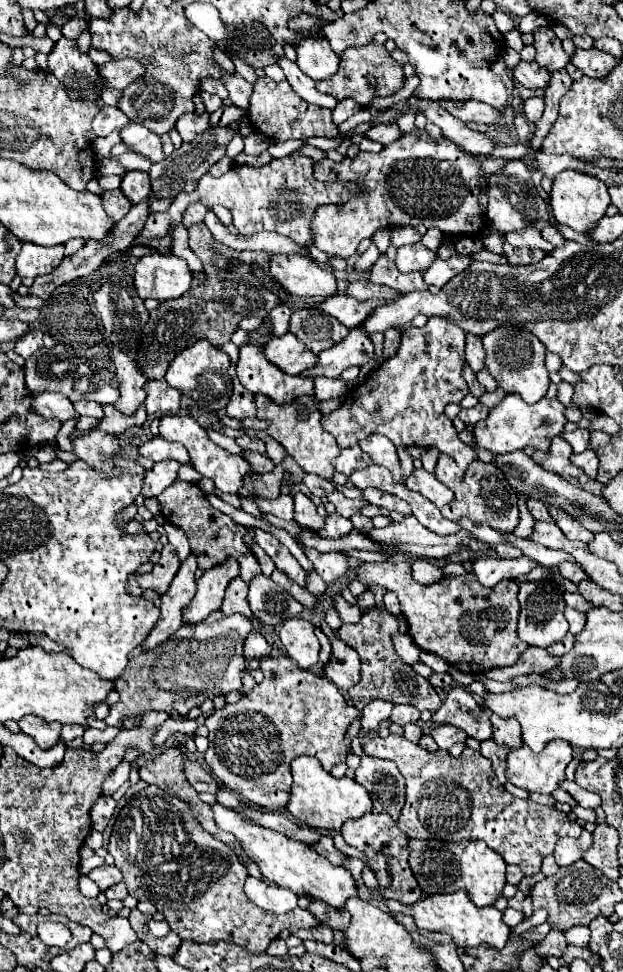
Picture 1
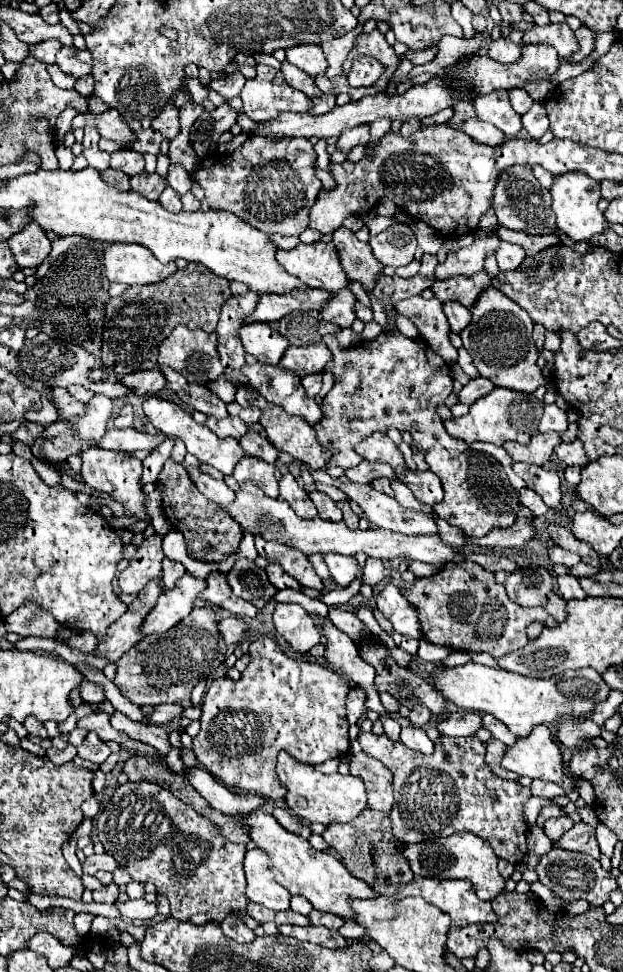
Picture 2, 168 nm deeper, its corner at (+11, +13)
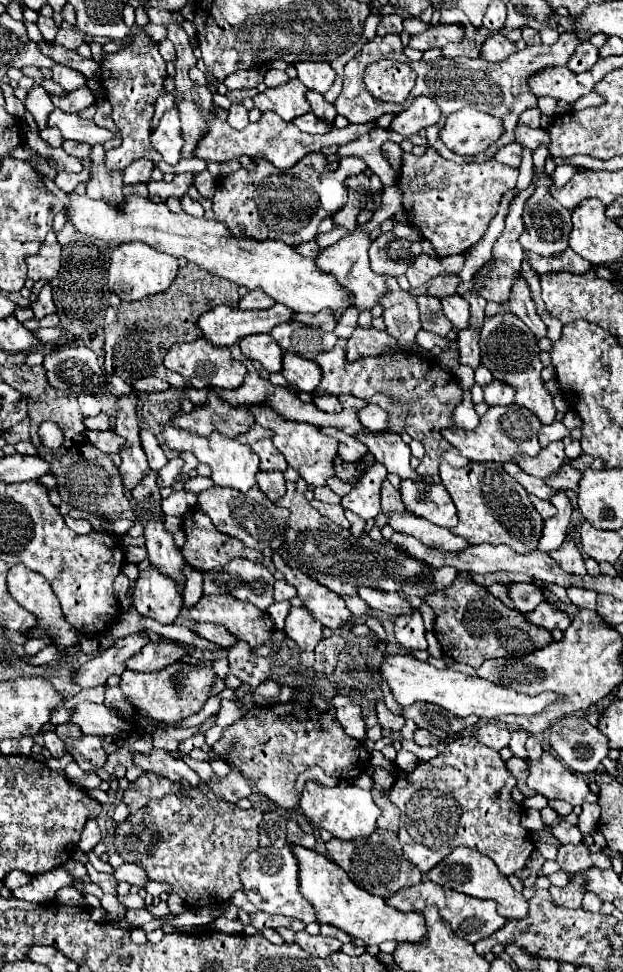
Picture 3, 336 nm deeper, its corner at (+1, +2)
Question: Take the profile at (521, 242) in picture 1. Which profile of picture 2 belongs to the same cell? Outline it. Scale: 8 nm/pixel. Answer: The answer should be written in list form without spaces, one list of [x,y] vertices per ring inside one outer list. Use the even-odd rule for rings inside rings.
[[[501,228],[501,230],[499,230],[499,236],[501,236],[501,240],[505,240],[505,242],[519,244],[519,246],[525,250],[527,256],[533,256],[533,254],[537,254],[537,252],[549,248],[549,246],[561,244],[561,240],[559,240],[557,234],[529,236],[529,234],[525,234],[525,232],[515,232],[515,230],[505,230],[505,228]]]

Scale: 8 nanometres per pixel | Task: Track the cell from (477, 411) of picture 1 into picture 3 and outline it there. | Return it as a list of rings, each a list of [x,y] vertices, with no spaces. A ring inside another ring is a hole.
[[[491,381],[487,387],[483,387],[483,391],[485,391],[485,403],[489,407],[513,403],[513,389],[509,385],[503,385],[499,381]]]

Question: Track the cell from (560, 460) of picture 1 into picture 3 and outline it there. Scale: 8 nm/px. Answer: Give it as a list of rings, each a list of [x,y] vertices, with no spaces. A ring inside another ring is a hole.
[[[553,441],[547,447],[543,447],[539,451],[539,455],[535,455],[535,457],[519,453],[515,457],[515,463],[527,475],[533,475],[533,477],[539,477],[539,479],[547,479],[547,477],[551,477],[553,473],[557,473],[565,465],[565,459],[567,457],[565,457],[565,451],[563,451],[563,443],[561,441]]]

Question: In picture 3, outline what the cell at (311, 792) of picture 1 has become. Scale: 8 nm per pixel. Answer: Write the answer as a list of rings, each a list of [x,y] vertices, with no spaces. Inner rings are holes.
[[[307,781],[303,787],[299,805],[303,815],[317,829],[327,829],[333,837],[339,837],[339,839],[355,839],[355,837],[371,835],[373,829],[377,827],[377,817],[381,815],[381,809],[375,805],[371,793],[355,785],[323,787],[317,781]]]

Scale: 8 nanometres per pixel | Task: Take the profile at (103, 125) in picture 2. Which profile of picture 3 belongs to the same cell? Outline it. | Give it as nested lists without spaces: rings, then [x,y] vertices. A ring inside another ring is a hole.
[[[55,109],[49,115],[49,127],[55,127],[63,133],[65,139],[75,139],[81,143],[89,143],[89,145],[97,145],[97,143],[105,143],[109,139],[113,139],[117,133],[105,127],[99,127],[95,121],[85,121],[79,115],[71,115],[71,113],[63,113],[59,109]]]

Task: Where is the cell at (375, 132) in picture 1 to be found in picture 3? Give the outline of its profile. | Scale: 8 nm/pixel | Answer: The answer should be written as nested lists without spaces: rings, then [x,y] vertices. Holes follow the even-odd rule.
[[[321,152],[309,153],[303,161],[297,161],[285,171],[275,169],[275,165],[265,157],[255,157],[253,165],[251,171],[241,167],[239,171],[219,179],[213,197],[215,219],[225,221],[235,237],[247,235],[255,239],[279,239],[291,247],[315,239],[319,223],[347,203],[346,178],[364,172],[367,167],[363,159],[351,155],[341,157],[339,169],[331,171]]]

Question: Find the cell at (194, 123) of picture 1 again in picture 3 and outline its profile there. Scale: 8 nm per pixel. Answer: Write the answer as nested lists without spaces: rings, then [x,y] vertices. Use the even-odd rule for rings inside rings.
[[[169,109],[161,121],[159,127],[151,133],[151,145],[163,155],[163,159],[171,165],[179,161],[179,153],[183,147],[183,137],[181,137],[181,125],[179,125],[179,113],[177,109]]]

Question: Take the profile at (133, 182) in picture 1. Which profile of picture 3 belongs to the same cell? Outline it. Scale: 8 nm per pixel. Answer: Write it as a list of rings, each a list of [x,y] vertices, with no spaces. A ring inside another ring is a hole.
[[[147,159],[133,161],[125,171],[123,171],[123,183],[149,183],[151,173],[153,173],[153,163]]]

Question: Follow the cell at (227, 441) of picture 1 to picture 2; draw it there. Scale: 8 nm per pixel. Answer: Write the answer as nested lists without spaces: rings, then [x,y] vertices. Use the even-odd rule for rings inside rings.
[[[243,456],[241,462],[237,464],[233,476],[237,482],[245,482],[245,480],[255,482],[271,498],[279,496],[279,486],[277,486],[273,464],[267,464],[259,458],[253,458],[253,456]]]

